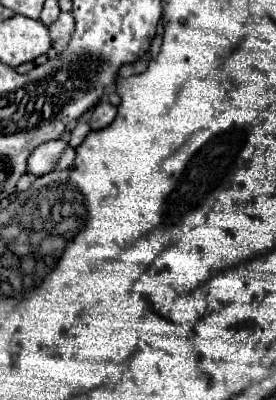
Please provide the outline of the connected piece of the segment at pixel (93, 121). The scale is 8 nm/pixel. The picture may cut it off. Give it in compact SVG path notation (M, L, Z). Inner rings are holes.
M102 100L94 106L94 112L92 112L92 118L90 118L90 126L92 130L100 130L104 126L108 126L116 116L116 106L112 106L110 102Z

